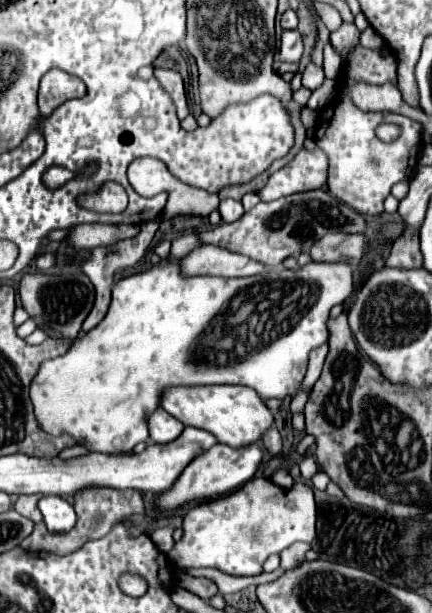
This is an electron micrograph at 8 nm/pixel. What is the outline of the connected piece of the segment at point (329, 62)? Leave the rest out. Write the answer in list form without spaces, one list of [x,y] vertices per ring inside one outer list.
[[[331,43],[325,45],[325,63],[323,63],[323,69],[325,69],[325,77],[327,79],[339,81],[339,77],[341,77],[341,59],[335,53],[335,49],[331,47]]]

